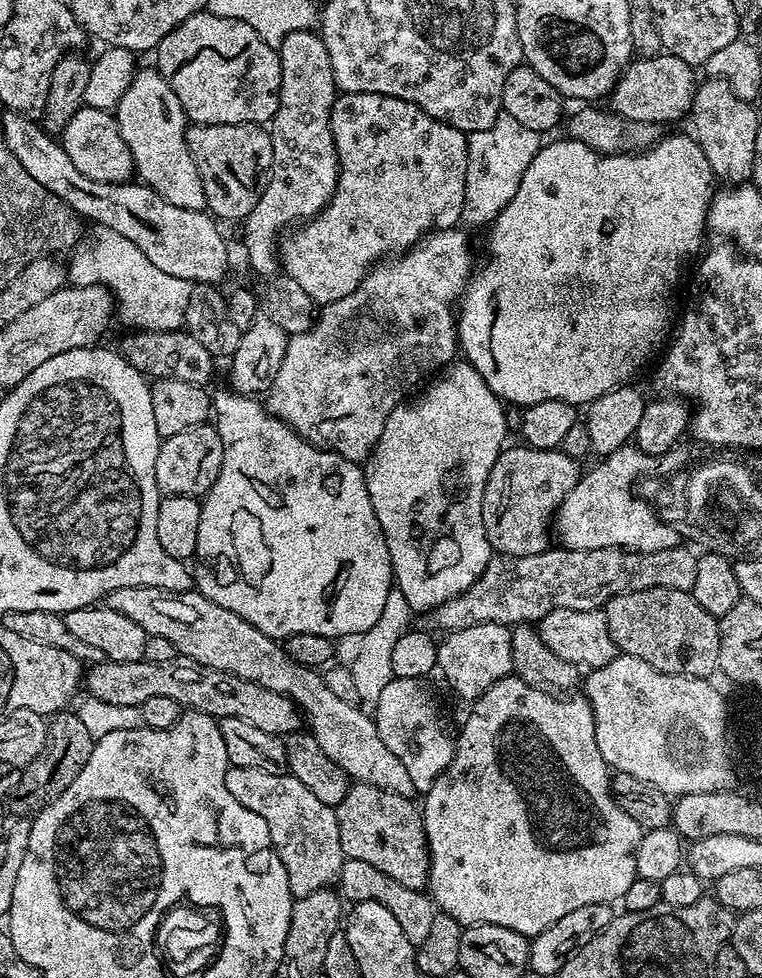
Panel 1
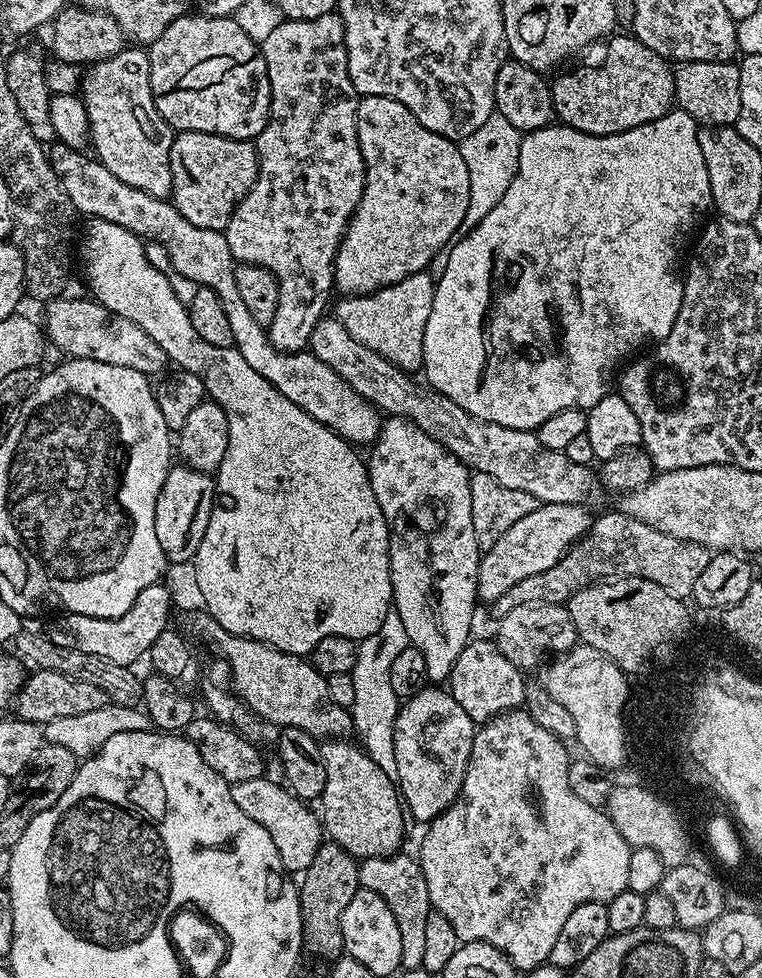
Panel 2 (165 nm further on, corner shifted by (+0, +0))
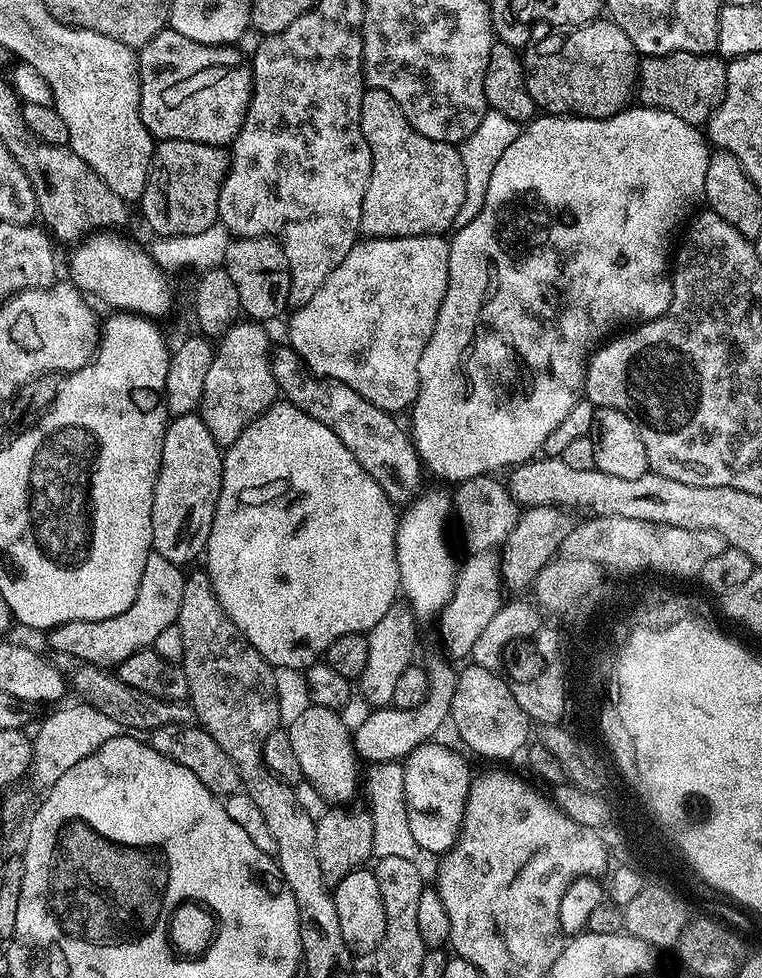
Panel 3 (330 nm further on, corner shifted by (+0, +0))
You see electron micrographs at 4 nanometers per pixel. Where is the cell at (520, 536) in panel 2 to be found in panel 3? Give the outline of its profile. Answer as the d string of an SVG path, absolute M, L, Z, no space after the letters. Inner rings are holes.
M495 551L477 552L467 557L469 560L459 565L456 585L450 602L438 617L440 632L444 635L444 644L456 656L471 657L475 640L490 623L490 618L498 614L502 597L501 561Z

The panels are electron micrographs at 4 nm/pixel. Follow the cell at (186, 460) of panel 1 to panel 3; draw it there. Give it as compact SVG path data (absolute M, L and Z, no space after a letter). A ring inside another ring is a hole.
M237 322L215 345L198 415L221 449L227 450L249 422L277 403L278 389L270 363L268 332L264 328L267 327L260 322Z

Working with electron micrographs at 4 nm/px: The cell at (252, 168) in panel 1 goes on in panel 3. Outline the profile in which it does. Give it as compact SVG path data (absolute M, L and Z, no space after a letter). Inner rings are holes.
M162 140L155 145L146 190L138 201L144 220L156 236L202 234L218 220L218 198L228 173L230 156L223 147L185 140Z

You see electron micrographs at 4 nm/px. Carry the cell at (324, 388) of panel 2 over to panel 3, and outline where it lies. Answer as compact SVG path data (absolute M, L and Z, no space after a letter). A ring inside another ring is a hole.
M291 346L283 347L273 347L270 352L272 373L279 395L287 403L298 406L298 410L310 414L314 422L322 422L322 426L334 430L334 434L342 438L342 446L346 446L346 450L354 454L358 466L362 466L362 470L366 470L366 474L370 474L370 478L382 486L393 505L402 506L411 501L419 489L422 461L409 433L400 429L396 421L399 419L393 413L374 406L374 402L362 398L362 394L350 390L350 386L337 380L313 376Z

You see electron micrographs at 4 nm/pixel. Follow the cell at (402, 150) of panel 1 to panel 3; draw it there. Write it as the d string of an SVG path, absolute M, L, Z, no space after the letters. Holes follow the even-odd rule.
M377 88L364 89L360 125L366 138L366 146L370 146L372 155L370 182L366 186L366 198L362 198L361 233L365 237L378 240L447 233L462 207L462 198L466 198L466 170L462 170L459 147L446 142L434 142L434 138L418 134L418 130L414 130L414 126L410 126L410 122L402 114L398 102L394 102L390 94Z

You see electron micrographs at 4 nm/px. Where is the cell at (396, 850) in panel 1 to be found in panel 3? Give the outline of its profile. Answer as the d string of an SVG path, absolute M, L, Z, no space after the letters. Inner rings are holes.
M314 703L307 707L286 724L298 766L302 766L306 783L314 786L329 805L347 805L347 800L354 799L356 791L360 792L362 788L362 764L356 754L353 729L344 725L345 717L341 713Z

